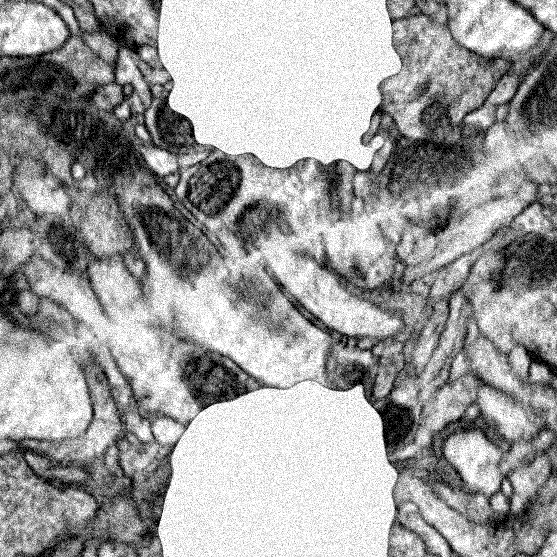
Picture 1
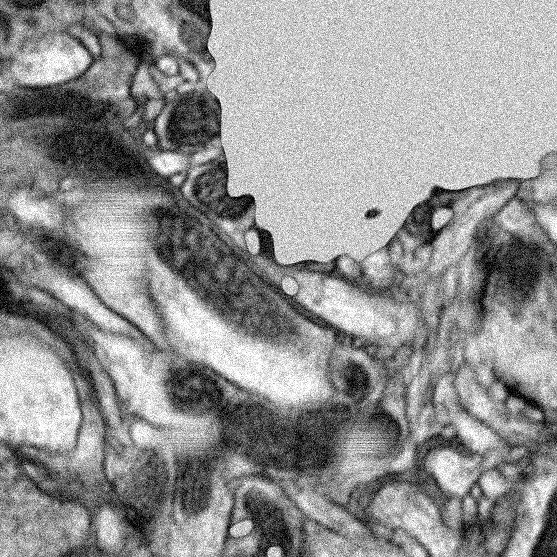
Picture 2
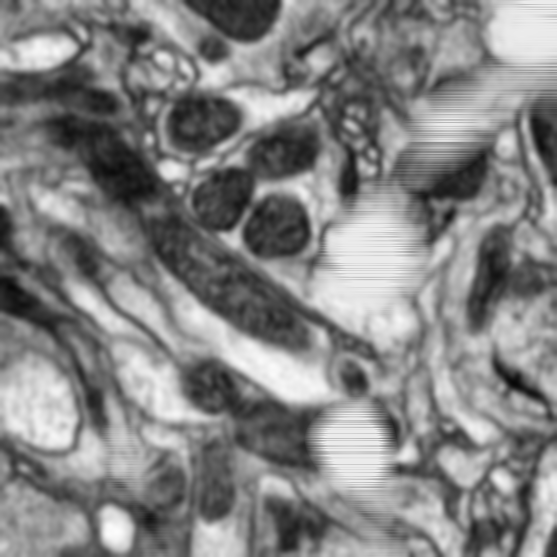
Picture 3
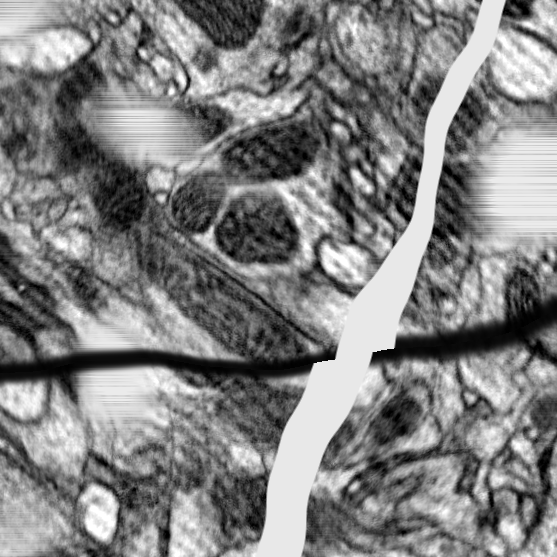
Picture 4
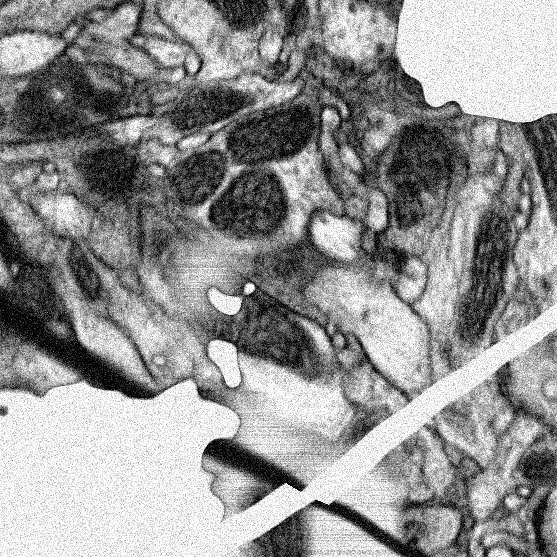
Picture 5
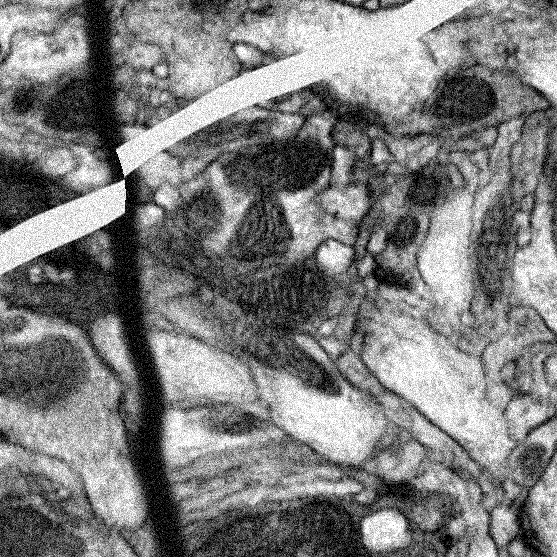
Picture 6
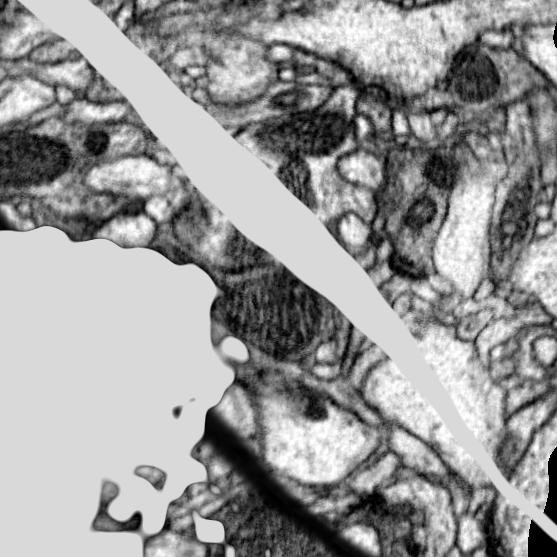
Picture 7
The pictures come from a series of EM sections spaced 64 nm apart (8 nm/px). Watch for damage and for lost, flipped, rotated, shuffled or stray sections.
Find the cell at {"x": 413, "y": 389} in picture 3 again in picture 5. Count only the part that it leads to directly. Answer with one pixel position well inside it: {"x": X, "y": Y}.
{"x": 439, "y": 472}

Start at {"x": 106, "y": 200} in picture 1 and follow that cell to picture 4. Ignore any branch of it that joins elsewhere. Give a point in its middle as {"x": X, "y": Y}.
{"x": 116, "y": 258}

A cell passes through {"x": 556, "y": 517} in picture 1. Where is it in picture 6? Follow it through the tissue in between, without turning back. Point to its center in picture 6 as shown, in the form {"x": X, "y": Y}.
{"x": 429, "y": 515}

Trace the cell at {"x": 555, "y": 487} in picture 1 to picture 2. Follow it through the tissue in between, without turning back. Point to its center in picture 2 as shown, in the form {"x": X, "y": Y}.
{"x": 505, "y": 510}

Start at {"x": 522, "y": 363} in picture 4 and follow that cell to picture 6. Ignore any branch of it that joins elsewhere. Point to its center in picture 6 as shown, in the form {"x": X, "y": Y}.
{"x": 527, "y": 328}

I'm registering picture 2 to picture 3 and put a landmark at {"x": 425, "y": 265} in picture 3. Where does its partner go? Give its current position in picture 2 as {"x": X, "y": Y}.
{"x": 428, "y": 265}

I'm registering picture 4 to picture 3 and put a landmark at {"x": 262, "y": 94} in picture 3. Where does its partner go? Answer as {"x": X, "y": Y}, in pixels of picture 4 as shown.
{"x": 246, "y": 99}

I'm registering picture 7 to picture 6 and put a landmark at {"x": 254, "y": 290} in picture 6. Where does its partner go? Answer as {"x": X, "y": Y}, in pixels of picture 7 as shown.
{"x": 243, "y": 306}

